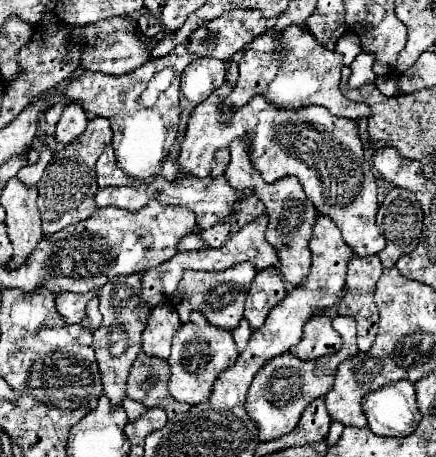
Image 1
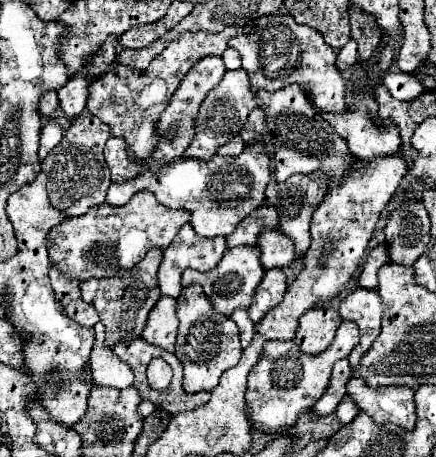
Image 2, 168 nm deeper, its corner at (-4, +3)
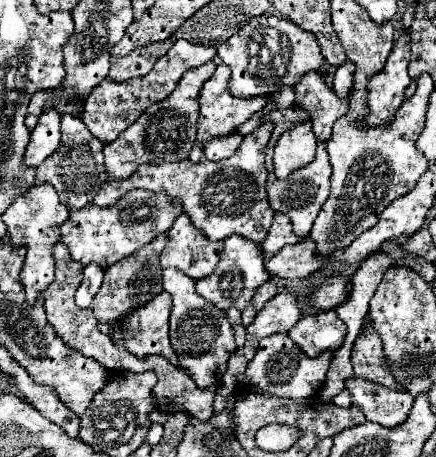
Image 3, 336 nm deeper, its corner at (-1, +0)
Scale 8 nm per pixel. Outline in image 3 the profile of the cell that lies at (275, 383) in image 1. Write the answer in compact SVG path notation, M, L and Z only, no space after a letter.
M276 334L276 336L264 338L258 344L256 356L248 362L244 386L248 392L256 392L256 394L274 394L274 396L290 398L290 400L306 400L322 388L332 356L334 352L322 352L316 358L306 356L290 340L288 334Z

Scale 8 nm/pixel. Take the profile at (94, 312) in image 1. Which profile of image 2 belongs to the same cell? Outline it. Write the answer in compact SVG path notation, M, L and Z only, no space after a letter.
M87 279L81 283L81 297L83 301L91 303L91 299L95 297L95 291L97 291L97 279Z

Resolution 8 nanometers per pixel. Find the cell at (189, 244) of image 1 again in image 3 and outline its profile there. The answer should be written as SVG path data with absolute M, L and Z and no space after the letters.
M180 214L168 230L168 244L160 254L160 266L174 266L198 280L216 270L224 246L222 242L210 242L206 236L200 236L188 220L186 214Z

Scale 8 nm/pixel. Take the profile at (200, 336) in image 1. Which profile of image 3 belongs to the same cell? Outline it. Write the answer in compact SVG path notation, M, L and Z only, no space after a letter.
M166 268L162 272L162 280L164 280L164 290L170 292L172 296L172 316L170 316L170 342L172 348L178 356L180 368L186 370L190 374L190 378L194 380L194 384L198 388L208 388L210 384L218 384L226 372L228 360L236 350L236 342L232 336L232 326L226 320L226 314L222 310L218 310L214 304L208 304L208 300L200 298L200 294L194 290L194 280L190 276L186 276L184 272L176 270L176 268Z

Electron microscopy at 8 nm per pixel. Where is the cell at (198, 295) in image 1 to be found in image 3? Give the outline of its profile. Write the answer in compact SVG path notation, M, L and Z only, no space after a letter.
M234 234L232 238L228 238L224 242L224 252L218 262L218 268L210 276L196 280L196 292L220 310L228 310L232 306L238 310L244 310L248 306L248 302L252 300L256 288L260 284L264 284L268 278L270 276L264 270L264 254L260 252L260 246Z

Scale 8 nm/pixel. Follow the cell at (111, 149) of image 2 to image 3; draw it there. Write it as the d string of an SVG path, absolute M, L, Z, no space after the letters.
M206 62L194 70L188 70L172 96L168 100L162 100L160 104L154 104L132 124L132 128L124 130L112 144L104 146L104 166L110 178L122 180L128 178L140 164L150 162L150 164L162 164L162 162L180 162L188 158L194 142L196 142L196 120L198 120L198 98L200 98L200 88L204 82L214 74L216 64Z

